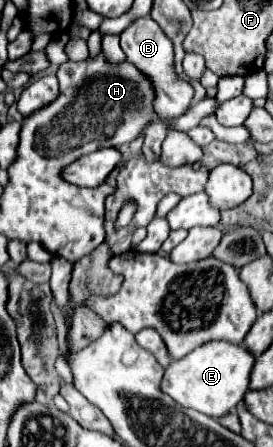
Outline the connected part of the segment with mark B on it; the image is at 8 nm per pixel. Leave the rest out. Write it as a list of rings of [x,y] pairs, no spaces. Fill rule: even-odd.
[[[144,16],[144,18],[136,18],[120,34],[120,46],[128,62],[134,64],[144,76],[150,78],[154,88],[154,112],[158,120],[166,122],[166,120],[180,118],[194,98],[194,88],[188,80],[182,80],[174,70],[174,48],[170,44],[170,38],[160,30],[160,26],[150,16]]]

